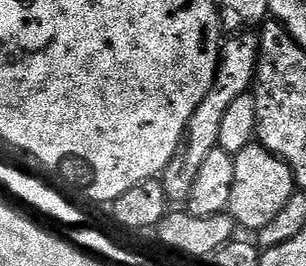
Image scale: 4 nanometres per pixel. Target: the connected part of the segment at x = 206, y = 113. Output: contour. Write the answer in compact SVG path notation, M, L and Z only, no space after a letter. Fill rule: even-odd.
M240 30L229 36L232 37L223 41L220 50L220 64L216 67L216 77L210 86L210 94L206 94L206 98L202 98L202 106L194 110L194 118L190 118L182 142L164 171L162 183L169 201L187 201L190 189L194 186L194 177L198 175L198 169L202 167L206 154L218 147L218 129L222 126L222 117L226 115L226 106L230 106L234 98L249 95L253 87L260 53L259 35L252 30Z

